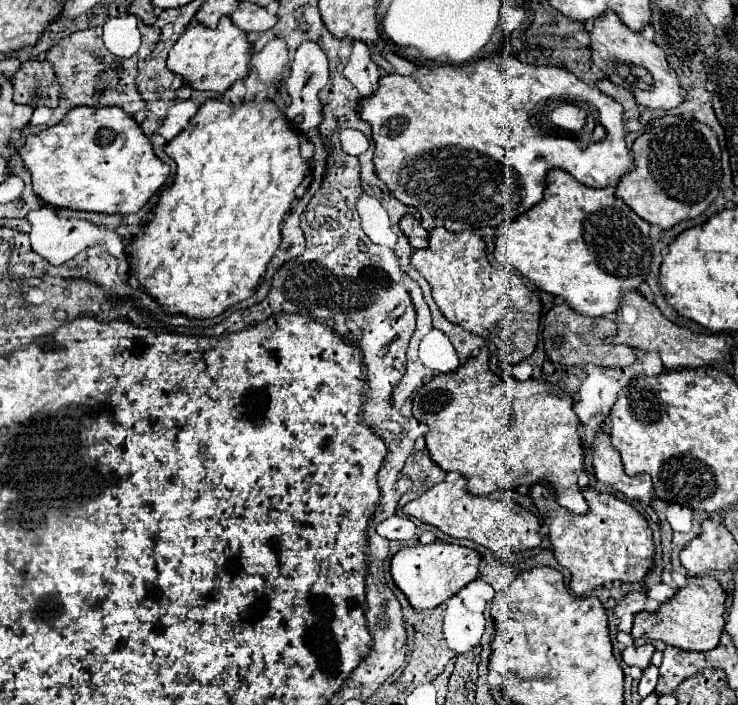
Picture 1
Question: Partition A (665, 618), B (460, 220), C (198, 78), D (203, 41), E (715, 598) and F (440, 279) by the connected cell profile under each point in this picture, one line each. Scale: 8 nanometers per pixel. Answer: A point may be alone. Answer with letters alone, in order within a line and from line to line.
A E
B
C D
F

